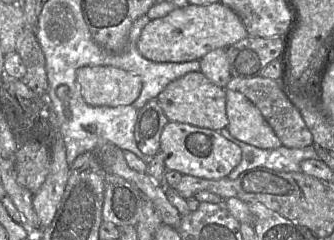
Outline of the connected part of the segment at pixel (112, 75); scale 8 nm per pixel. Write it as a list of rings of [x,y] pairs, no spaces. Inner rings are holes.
[[[84,66],[77,70],[76,80],[83,99],[90,106],[117,107],[133,104],[142,90],[142,79],[113,66]]]

